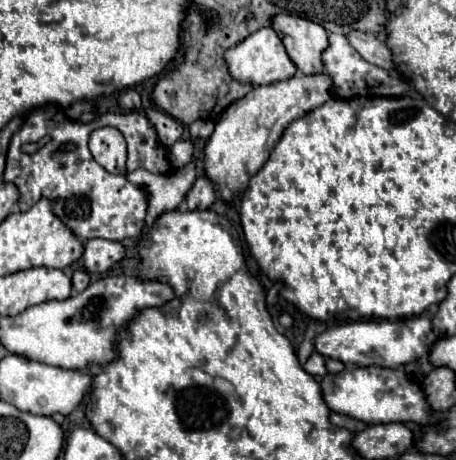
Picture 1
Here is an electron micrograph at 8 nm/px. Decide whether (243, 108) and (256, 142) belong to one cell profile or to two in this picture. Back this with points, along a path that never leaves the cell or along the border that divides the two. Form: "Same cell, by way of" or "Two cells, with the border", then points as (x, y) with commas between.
Same cell, by way of (247, 126)

